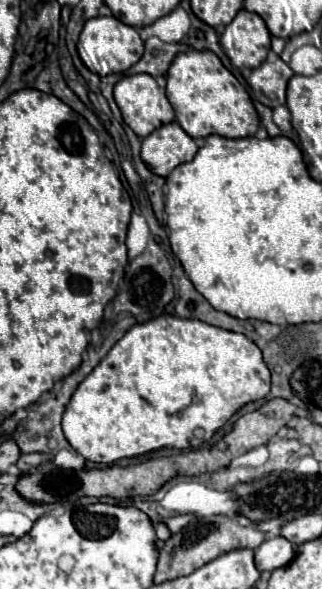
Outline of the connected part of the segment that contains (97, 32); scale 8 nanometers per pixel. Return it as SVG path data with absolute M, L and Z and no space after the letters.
M98 16L88 20L78 40L78 54L82 62L88 66L90 72L98 76L126 72L130 66L134 66L142 58L142 52L144 52L144 42L140 40L138 32L132 26L122 24L114 16Z

